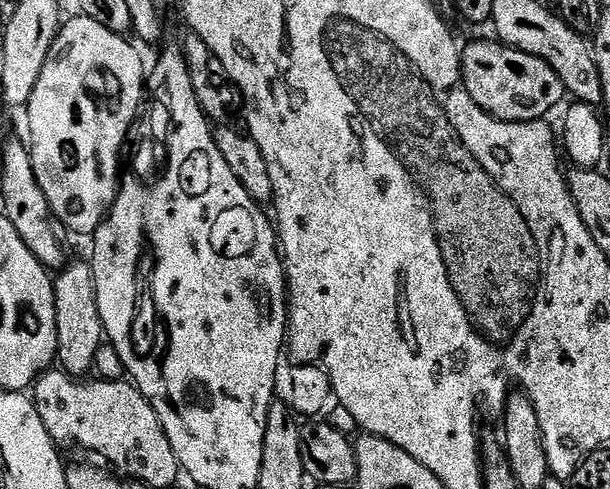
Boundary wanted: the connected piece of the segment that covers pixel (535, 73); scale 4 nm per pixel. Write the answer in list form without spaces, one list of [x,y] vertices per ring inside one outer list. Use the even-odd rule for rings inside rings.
[[[473,41],[462,48],[462,79],[472,100],[488,115],[504,123],[538,122],[567,97],[565,83],[542,58],[517,51],[504,43]]]

